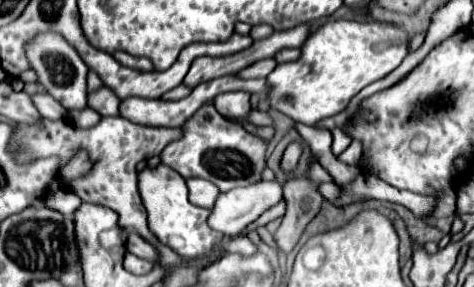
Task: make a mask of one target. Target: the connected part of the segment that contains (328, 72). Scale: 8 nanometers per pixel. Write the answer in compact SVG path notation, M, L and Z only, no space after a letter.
M328 21L300 47L300 57L290 63L278 63L266 77L270 95L266 95L270 109L276 109L290 119L316 125L346 109L350 99L366 85L386 77L408 55L408 35L392 25L376 21Z

